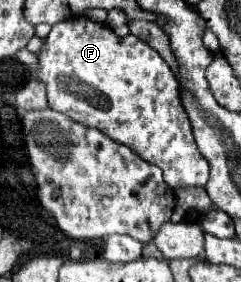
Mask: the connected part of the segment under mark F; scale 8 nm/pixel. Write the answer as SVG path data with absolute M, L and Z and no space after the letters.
M76 16L52 26L38 58L40 80L46 84L52 110L82 114L70 118L104 132L130 146L146 162L160 166L170 188L206 186L210 166L192 138L188 116L180 104L178 82L154 48L134 34L122 38L100 22Z

